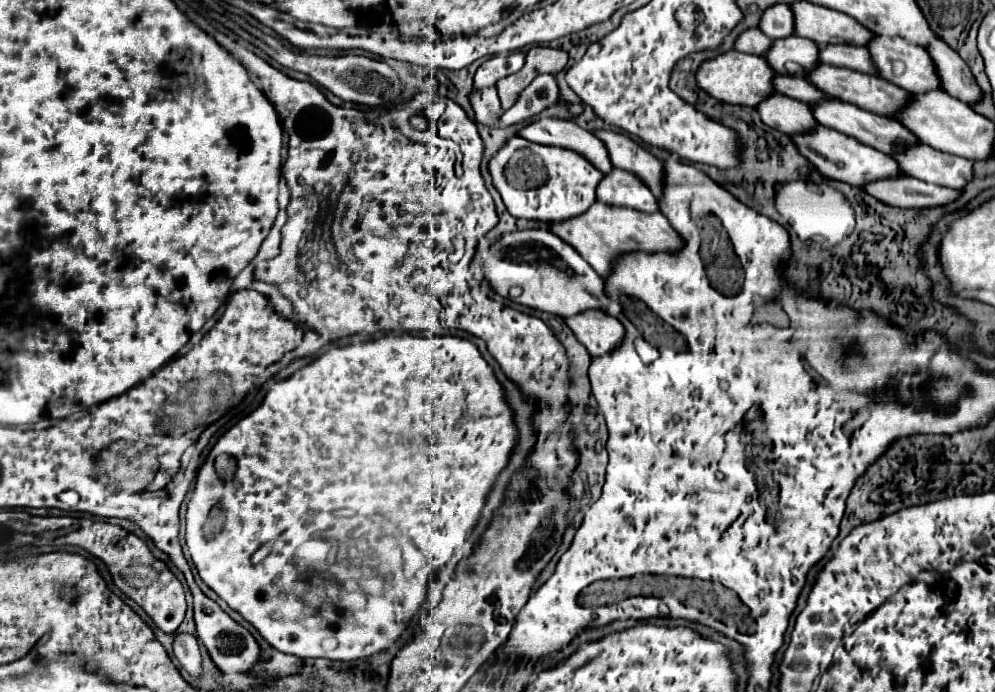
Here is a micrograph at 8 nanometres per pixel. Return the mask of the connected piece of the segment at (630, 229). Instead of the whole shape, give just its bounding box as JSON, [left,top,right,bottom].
[549,200,683,278]

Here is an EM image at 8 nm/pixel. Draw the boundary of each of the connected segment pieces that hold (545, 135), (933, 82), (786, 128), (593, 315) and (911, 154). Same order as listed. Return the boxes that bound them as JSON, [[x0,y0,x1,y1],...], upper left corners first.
[[517,118,611,174],[867,36,941,94],[757,94,817,134],[565,310,625,356],[891,144,973,190]]

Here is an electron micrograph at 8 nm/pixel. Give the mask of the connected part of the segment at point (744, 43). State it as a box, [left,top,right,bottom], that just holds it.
[735,28,771,56]

